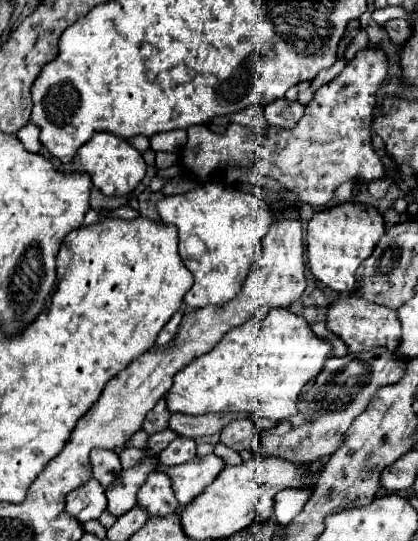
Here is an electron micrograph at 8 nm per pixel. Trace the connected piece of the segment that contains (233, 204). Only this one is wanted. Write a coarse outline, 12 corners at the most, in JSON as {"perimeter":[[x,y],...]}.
{"perimeter":[[220,183],[160,199],[192,309],[240,293],[272,223]]}

